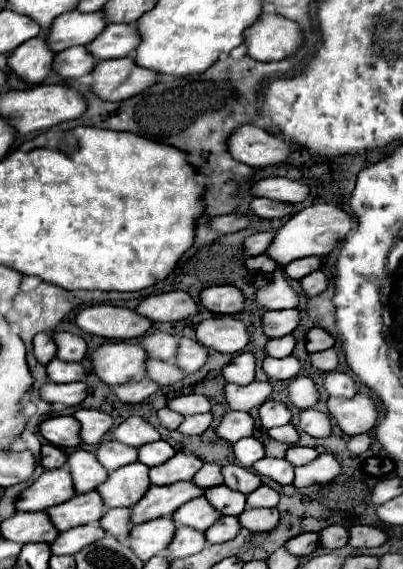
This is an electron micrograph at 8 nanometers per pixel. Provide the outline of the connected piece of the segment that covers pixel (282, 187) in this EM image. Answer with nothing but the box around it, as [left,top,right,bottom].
[251,177,311,201]

